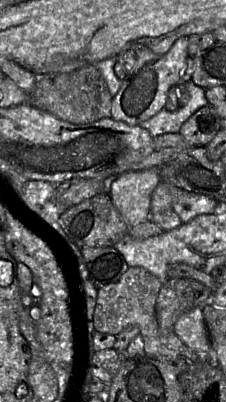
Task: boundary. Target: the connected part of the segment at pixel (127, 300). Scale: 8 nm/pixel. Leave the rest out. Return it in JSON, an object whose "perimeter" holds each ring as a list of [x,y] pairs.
{"perimeter":[[[133,266],[123,273],[120,279],[98,289],[94,309],[93,324],[95,331],[118,335],[128,326],[138,326],[144,342],[146,354],[160,354],[167,357],[185,357],[190,362],[201,356],[186,346],[173,332],[162,334],[159,327],[155,304],[162,281],[145,268]]]}

